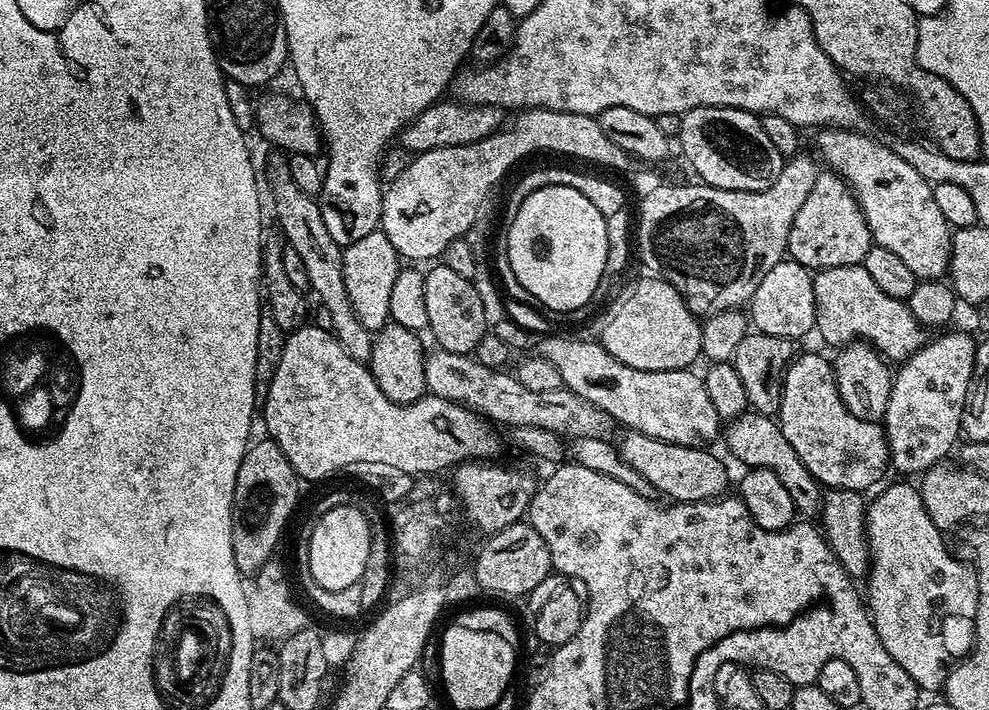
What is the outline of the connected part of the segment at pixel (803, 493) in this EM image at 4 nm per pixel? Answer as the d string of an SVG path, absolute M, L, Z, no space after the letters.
M749 410L744 415L735 417L727 425L722 440L728 443L729 450L744 463L744 466L774 470L782 486L786 486L790 498L794 498L794 506L801 517L819 517L822 485L814 478L814 474L810 474L810 470L806 470L806 466L802 466L798 454L794 454L794 446L786 442L779 423L773 417Z

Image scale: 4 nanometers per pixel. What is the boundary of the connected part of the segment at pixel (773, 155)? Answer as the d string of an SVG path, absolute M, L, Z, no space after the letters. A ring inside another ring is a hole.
M695 108L680 116L680 148L703 183L722 190L766 190L782 174L786 158L778 154L760 121L757 113L737 108Z

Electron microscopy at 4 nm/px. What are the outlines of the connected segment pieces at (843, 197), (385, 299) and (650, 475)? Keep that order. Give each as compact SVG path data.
M831 170L821 171L814 190L806 194L802 210L794 217L794 226L790 226L787 255L811 272L824 271L863 263L873 242L866 218L848 183Z
M380 229L358 238L358 242L344 248L344 278L346 294L350 294L350 306L358 314L358 322L373 334L380 331L390 320L390 294L394 291L394 280L402 267L402 257L396 253L390 238Z
M631 430L623 434L625 436L618 440L622 459L630 466L634 466L634 470L638 470L638 474L642 474L657 493L661 492L662 495L668 496L664 498L669 501L689 504L714 500L729 491L728 472L724 469L723 462L714 453L708 452L712 450L707 447L678 446Z

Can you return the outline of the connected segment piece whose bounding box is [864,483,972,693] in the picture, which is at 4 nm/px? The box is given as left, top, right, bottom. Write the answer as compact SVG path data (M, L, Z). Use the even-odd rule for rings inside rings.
M912 483L883 488L870 500L864 518L870 557L866 607L890 658L925 693L939 693L949 672L940 664L940 644L928 628L928 604L932 600L972 600L972 588L968 588L968 576L952 564L953 553L944 545L945 533L926 514L919 487Z

